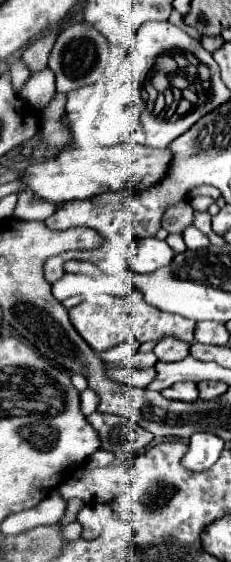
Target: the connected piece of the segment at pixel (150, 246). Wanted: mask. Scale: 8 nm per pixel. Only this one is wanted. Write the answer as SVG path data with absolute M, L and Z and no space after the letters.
M141 238L135 242L137 242L137 256L135 260L131 260L131 268L135 272L153 272L161 266L167 266L175 256L165 240Z

